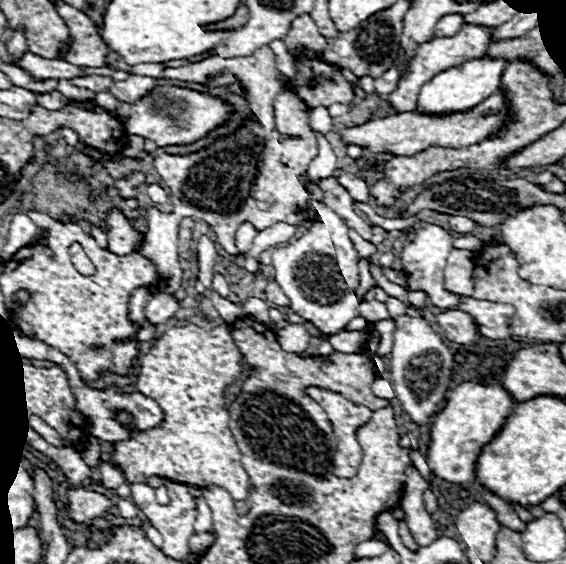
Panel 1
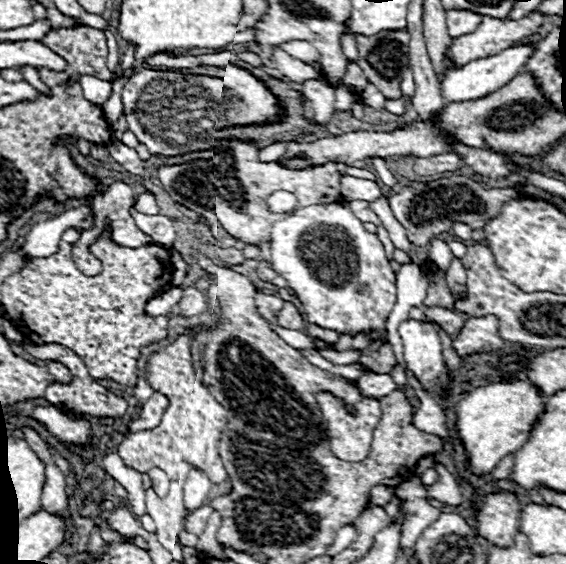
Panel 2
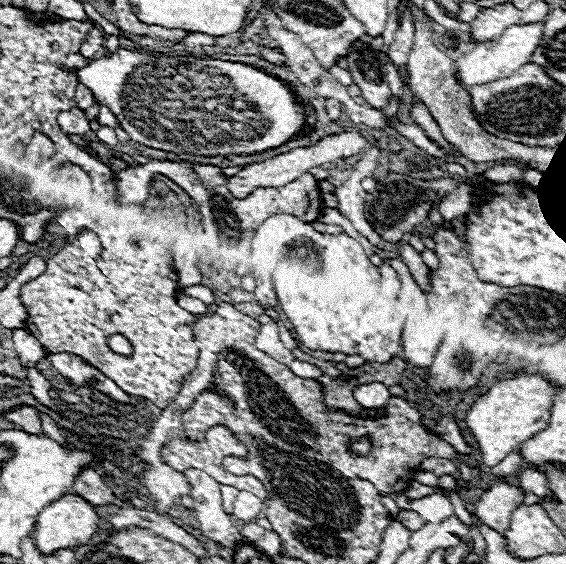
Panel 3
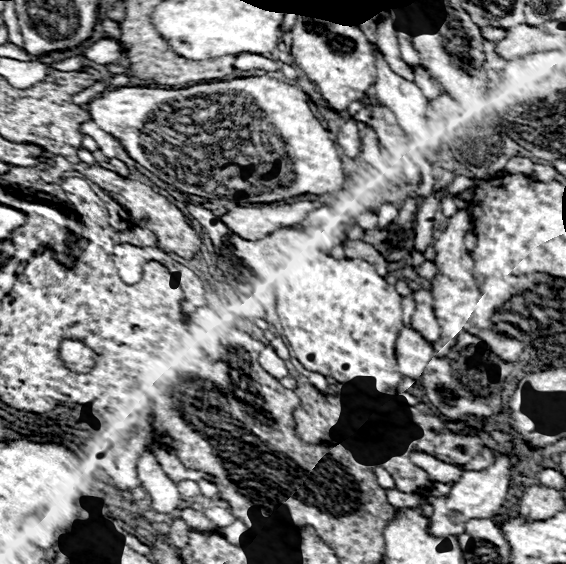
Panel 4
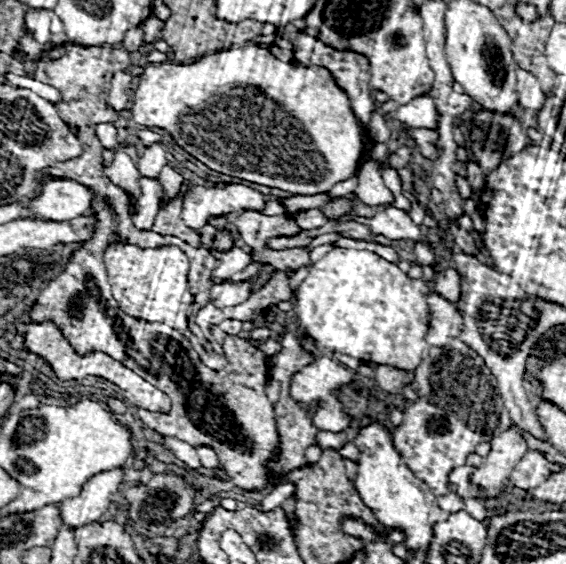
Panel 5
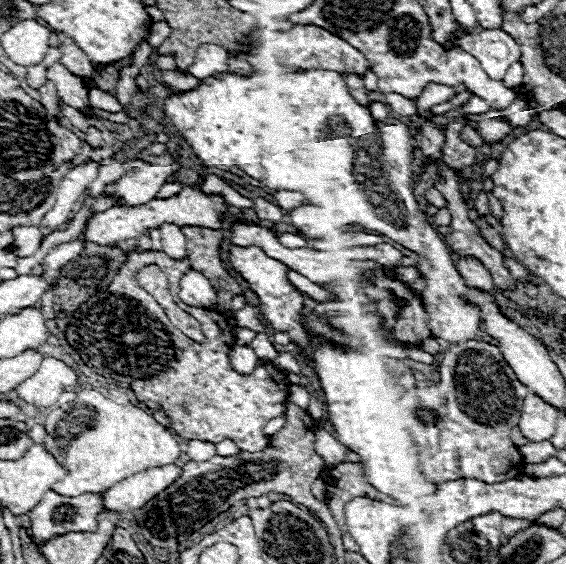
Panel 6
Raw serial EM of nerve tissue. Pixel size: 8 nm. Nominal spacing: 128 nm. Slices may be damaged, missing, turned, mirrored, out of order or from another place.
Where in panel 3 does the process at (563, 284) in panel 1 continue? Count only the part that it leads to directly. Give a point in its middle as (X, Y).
(516, 240)

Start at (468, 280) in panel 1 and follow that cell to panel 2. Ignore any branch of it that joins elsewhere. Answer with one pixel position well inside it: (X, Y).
(456, 275)

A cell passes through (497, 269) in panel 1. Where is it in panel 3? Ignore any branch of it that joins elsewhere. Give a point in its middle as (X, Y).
(458, 298)

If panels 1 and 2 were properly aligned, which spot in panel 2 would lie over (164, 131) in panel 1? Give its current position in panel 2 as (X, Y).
(154, 127)

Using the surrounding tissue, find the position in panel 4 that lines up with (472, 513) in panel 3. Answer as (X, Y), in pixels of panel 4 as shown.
(500, 518)

